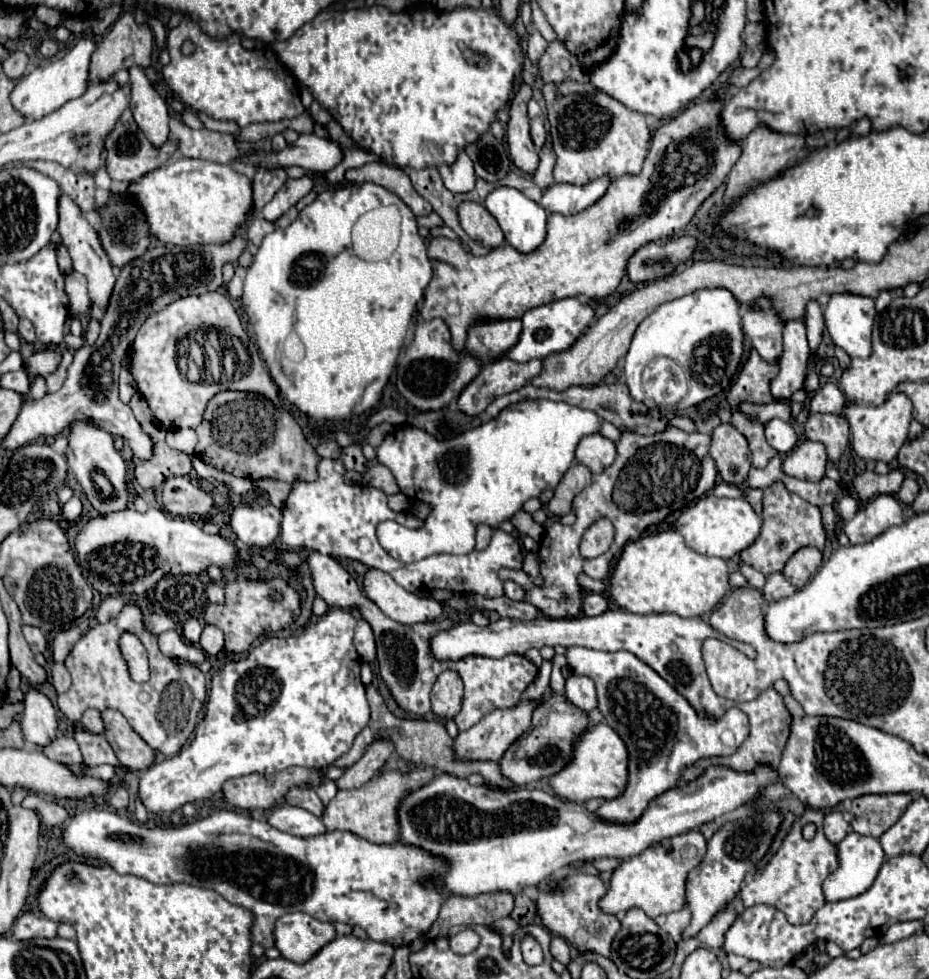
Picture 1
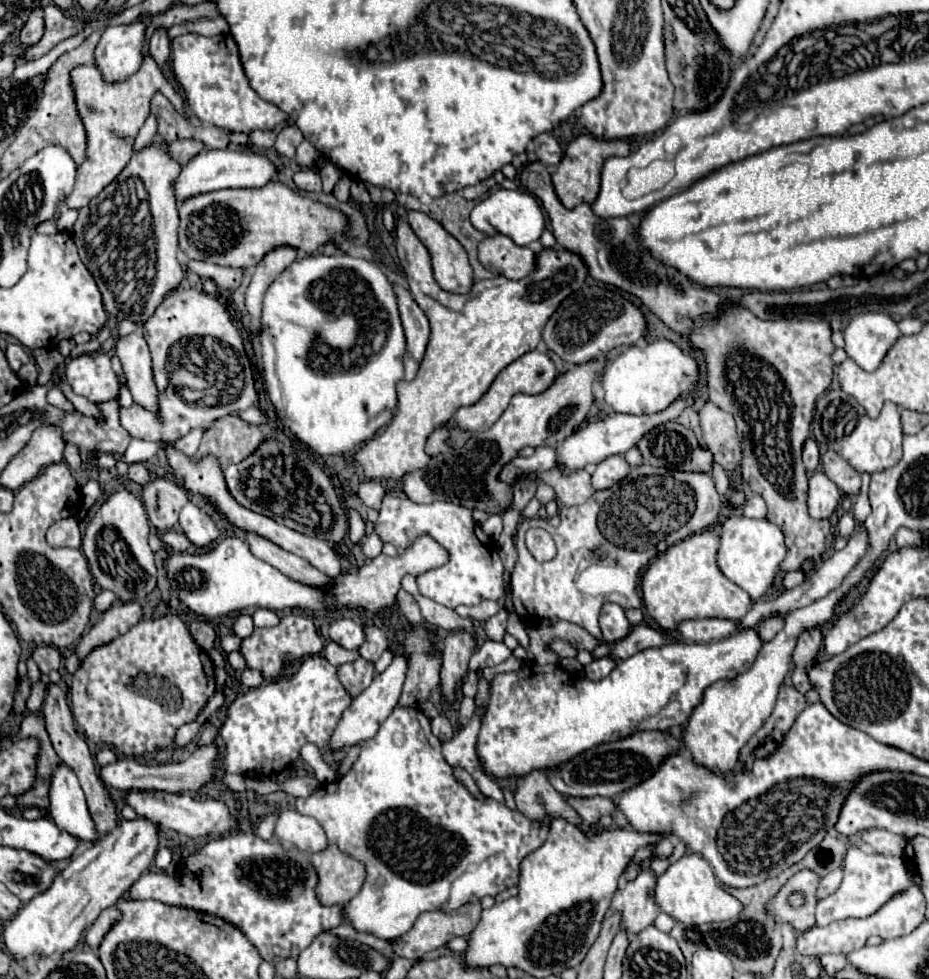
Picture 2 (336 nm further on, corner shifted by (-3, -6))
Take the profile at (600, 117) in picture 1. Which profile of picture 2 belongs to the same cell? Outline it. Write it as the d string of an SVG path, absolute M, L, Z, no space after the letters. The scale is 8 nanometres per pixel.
M590 134L578 136L574 142L570 142L566 146L564 158L556 166L556 172L552 174L554 190L560 198L560 202L566 208L574 208L582 202L592 204L600 190L600 172L602 172L604 160L610 156L628 156L628 154L630 154L630 144L626 140L596 140Z

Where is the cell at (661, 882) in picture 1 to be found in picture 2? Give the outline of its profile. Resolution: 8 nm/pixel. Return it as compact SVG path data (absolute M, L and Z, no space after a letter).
M686 854L674 864L670 864L666 872L658 876L654 888L654 900L662 912L688 926L730 920L738 916L742 910L742 904L716 882L712 866L700 854Z

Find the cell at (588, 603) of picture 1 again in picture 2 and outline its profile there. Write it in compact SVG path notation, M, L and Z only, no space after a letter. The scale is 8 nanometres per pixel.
M604 604L600 610L600 628L602 628L602 638L604 642L614 642L620 640L630 632L630 622L624 616L624 610L618 604Z

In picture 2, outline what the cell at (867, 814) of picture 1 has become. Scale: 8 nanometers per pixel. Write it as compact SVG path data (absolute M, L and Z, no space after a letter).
M870 828L862 832L862 840L866 844L870 844L878 854L884 856L902 856L904 854L904 846L906 846L906 838L880 830L880 828Z

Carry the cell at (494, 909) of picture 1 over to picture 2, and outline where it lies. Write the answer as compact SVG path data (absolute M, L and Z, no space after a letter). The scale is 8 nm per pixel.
M474 902L474 904L466 904L462 906L458 912L424 912L420 914L420 918L416 920L416 924L410 928L410 932L402 934L400 938L396 938L392 942L394 946L394 954L396 956L402 956L402 958L410 958L410 960L418 960L422 958L424 954L448 944L452 938L456 936L470 936L472 930L478 926L480 922L480 914L482 914L482 906L480 902Z

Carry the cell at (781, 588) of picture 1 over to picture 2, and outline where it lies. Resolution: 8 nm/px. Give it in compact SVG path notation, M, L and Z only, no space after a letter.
M772 614L772 616L764 618L764 620L756 626L756 630L758 630L758 634L762 636L764 642L772 640L782 628L784 628L784 616L780 616L780 614Z

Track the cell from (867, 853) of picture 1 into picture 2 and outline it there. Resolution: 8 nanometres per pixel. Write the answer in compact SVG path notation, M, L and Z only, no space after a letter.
M848 848L844 856L844 878L840 888L818 902L816 906L816 924L826 926L834 920L842 918L866 918L874 914L894 892L910 886L912 878L902 858L882 856L882 854L866 854L860 848Z

